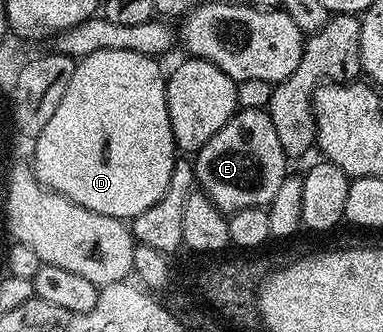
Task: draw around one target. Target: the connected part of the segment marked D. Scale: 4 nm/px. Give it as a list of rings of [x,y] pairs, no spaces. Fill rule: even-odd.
[[[130,50],[91,52],[77,62],[55,116],[32,143],[31,165],[43,185],[91,212],[122,220],[147,212],[165,195],[179,151],[171,132],[171,116],[167,116],[167,74],[157,62],[156,57]]]

